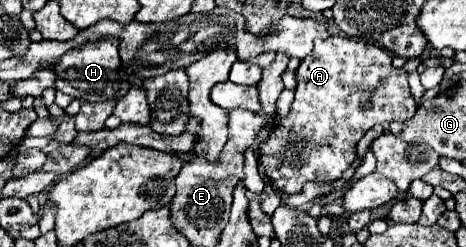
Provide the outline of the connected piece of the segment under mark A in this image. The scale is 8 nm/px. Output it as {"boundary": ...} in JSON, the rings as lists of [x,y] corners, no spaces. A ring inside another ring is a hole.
{"boundary":[[[347,37],[317,39],[311,55],[307,55],[297,69],[295,101],[291,103],[289,115],[275,123],[271,137],[267,139],[269,143],[275,141],[275,145],[281,145],[281,155],[277,159],[279,169],[269,167],[271,157],[267,159],[265,141],[265,145],[259,145],[257,149],[259,171],[273,181],[273,189],[287,195],[301,193],[307,181],[333,183],[353,163],[359,139],[373,125],[407,121],[415,115],[417,107],[405,69],[395,69],[391,65],[391,55],[385,49]],[[287,151],[297,155],[293,163],[283,159]]]}

